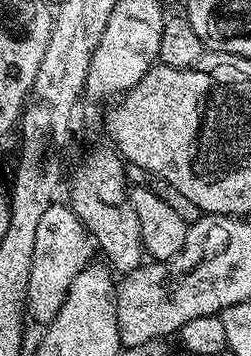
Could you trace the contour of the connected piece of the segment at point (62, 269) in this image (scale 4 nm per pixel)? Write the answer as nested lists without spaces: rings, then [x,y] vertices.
[[[56,203],[44,211],[36,227],[36,251],[32,251],[32,275],[28,277],[26,307],[41,323],[56,319],[72,283],[96,257],[96,246],[69,204]]]

